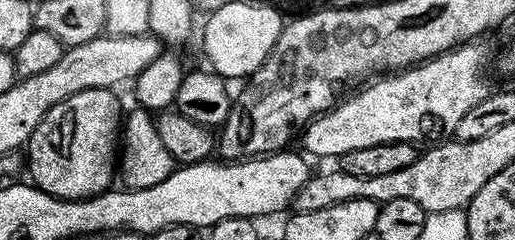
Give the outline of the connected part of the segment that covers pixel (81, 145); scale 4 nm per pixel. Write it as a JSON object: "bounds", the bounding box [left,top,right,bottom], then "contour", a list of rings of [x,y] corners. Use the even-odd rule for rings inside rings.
{"bounds":[28,87,124,199],"contour":[[[108,87],[104,89],[84,89],[64,101],[60,101],[60,105],[53,107],[43,117],[40,125],[36,125],[28,144],[28,152],[30,151],[30,159],[28,155],[28,171],[30,167],[31,177],[29,176],[29,178],[32,180],[33,186],[40,188],[44,193],[48,193],[57,199],[91,199],[94,195],[100,194],[101,191],[111,190],[113,183],[110,182],[116,179],[116,156],[120,151],[120,128],[124,123],[124,110],[122,111],[122,107],[118,104],[118,99],[114,94],[115,92]]]}

